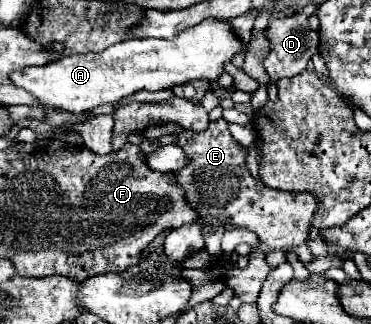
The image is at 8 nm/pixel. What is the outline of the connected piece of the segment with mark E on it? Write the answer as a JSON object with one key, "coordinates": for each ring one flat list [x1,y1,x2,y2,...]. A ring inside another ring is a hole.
{"coordinates":[[225,119,211,121,207,131,175,133,175,145,187,155,187,165,175,171,175,183,185,191,185,201,205,223,221,219,223,225,243,227,253,231,267,249,287,251,289,247,303,245,311,231,311,219,317,211,317,199,309,193,287,193,269,189,251,175,245,165,247,149,241,147,229,133]]}

